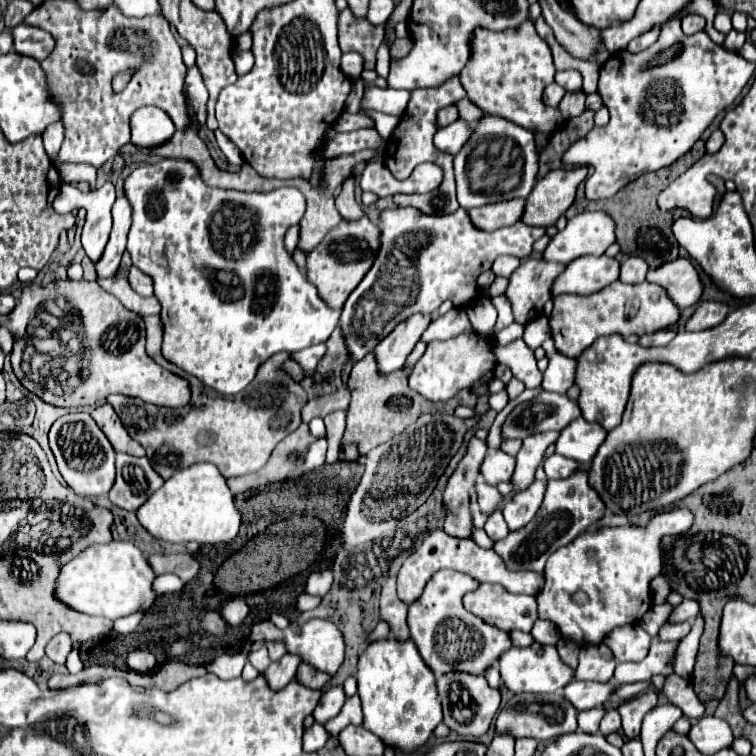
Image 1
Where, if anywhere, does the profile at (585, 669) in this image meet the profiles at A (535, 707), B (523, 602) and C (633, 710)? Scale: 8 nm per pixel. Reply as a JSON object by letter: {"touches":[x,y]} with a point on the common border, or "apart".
{"A":"apart","B":"apart","C":"apart"}

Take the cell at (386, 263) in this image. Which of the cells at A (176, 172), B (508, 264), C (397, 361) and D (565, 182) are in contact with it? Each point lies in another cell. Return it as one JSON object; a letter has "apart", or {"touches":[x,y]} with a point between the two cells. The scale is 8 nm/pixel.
{"A":{"touches":[339,317]},"B":{"touches":[508,255]},"C":{"touches":[400,322]},"D":{"touches":[532,226]}}

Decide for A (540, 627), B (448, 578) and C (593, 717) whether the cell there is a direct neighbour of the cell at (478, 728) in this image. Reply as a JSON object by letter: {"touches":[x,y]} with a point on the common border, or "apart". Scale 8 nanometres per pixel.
{"A":"apart","B":{"touches":[461,670]},"C":"apart"}

